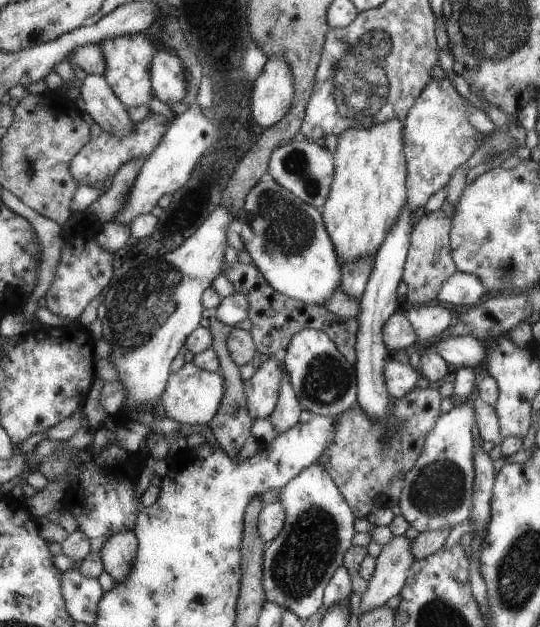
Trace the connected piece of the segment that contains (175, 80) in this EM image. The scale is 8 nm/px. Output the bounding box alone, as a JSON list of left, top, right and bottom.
[149,48,187,103]

